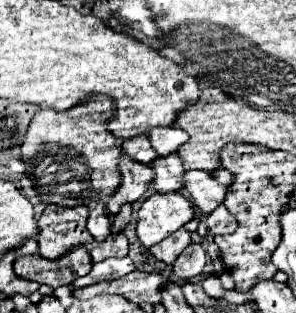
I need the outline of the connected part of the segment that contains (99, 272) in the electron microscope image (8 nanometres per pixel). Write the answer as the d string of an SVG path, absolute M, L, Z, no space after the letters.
M129 257L105 259L101 263L95 263L91 273L77 281L77 287L87 287L87 285L93 285L93 283L101 283L101 281L121 279L121 277L125 277L131 271L135 271L135 265L133 265L133 261Z

